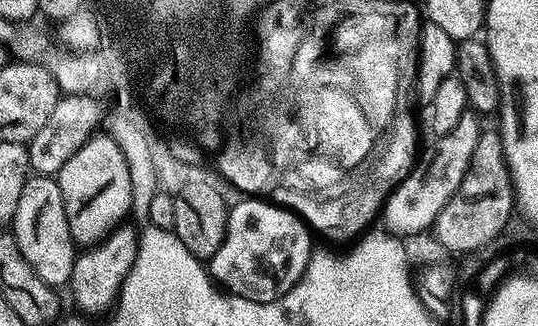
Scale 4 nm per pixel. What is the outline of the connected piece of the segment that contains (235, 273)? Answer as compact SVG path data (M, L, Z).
M239 200L226 212L224 241L207 265L210 278L232 295L270 303L281 299L301 279L313 252L312 234L299 215L270 200Z

